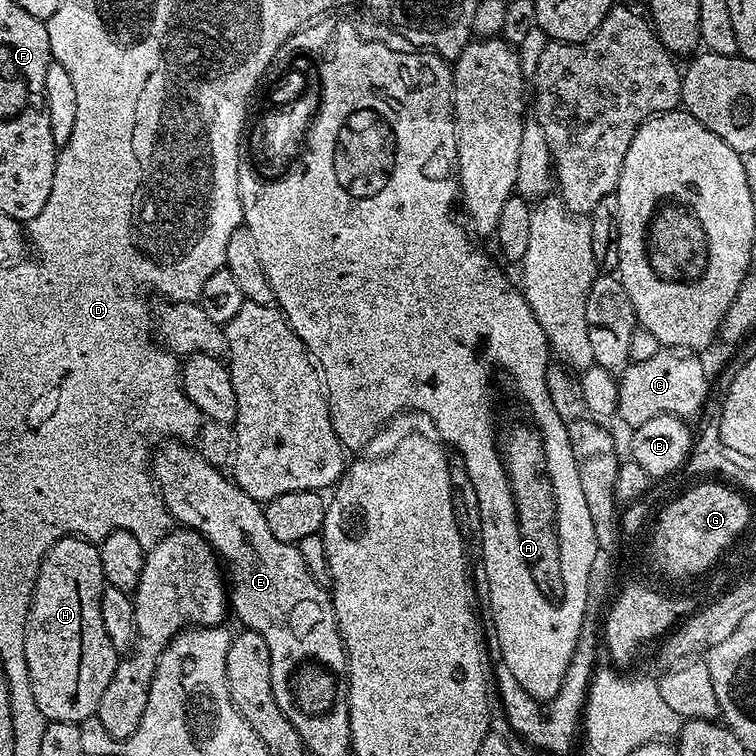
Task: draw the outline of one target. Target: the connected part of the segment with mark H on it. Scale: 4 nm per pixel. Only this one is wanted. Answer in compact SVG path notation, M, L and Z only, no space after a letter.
M64 536L62 539L56 540L54 546L50 546L50 550L46 550L46 554L40 563L36 585L32 591L32 601L26 618L26 634L24 635L26 666L30 666L30 690L34 690L34 702L38 702L38 710L42 710L45 721L83 725L93 719L98 710L98 702L102 702L102 694L106 694L106 686L110 686L110 678L114 678L118 654L114 650L109 636L106 635L106 626L102 626L102 594L105 587L100 550L93 541L84 540L81 536Z

